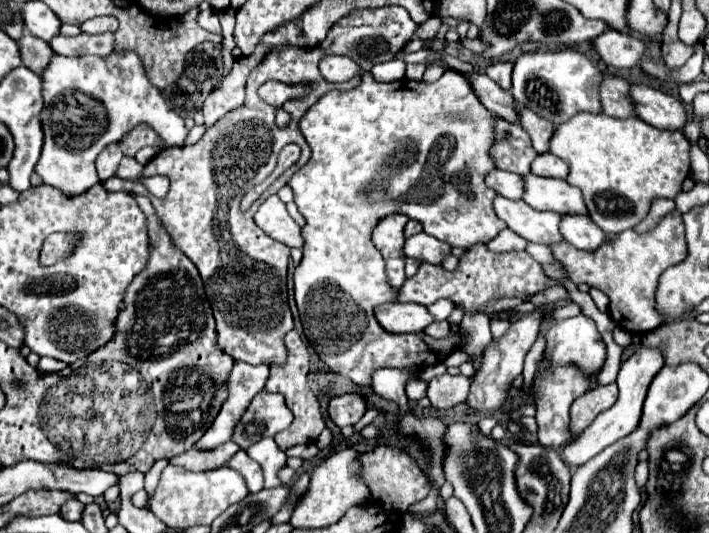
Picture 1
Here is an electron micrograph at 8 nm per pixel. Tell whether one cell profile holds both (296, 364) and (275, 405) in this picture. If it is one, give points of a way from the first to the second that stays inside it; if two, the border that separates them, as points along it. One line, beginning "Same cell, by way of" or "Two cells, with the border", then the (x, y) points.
Two cells, with the border (264, 389), (272, 391), (272, 393), (282, 394), (285, 404), (294, 416), (291, 425), (274, 437)

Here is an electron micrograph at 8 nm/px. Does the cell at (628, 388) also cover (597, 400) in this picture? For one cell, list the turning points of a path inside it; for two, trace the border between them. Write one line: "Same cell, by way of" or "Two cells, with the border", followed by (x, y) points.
Two cells, with the border (575, 436), (585, 431), (601, 412), (609, 410), (617, 402), (618, 386), (616, 383)

